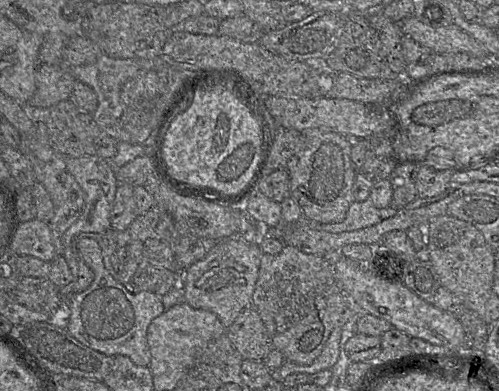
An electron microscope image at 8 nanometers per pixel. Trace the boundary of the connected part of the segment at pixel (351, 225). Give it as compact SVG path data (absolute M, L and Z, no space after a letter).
M370 198L364 201L354 201L341 223L319 224L317 228L330 233L357 231L374 226L396 214L392 206L379 209Z

